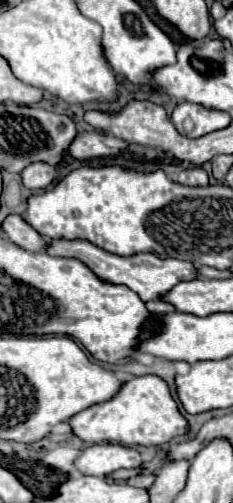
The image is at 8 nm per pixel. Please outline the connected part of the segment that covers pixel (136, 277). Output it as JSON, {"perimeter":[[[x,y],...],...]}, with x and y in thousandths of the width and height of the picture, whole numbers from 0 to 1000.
{"perimeter":[[[249,475],[249,479],[223,479],[197,499],[206,499],[206,507],[240,507],[240,511],[343,515],[429,555],[472,559],[472,563],[524,563],[524,567],[558,571],[567,579],[584,579],[618,598],[704,590],[704,583],[721,583],[764,563],[824,559],[850,551],[850,535],[815,519],[773,519],[773,515],[738,515],[738,511],[678,511],[661,503],[584,503],[558,511],[515,511],[515,507],[464,503],[378,479],[266,479],[266,475]]]}

